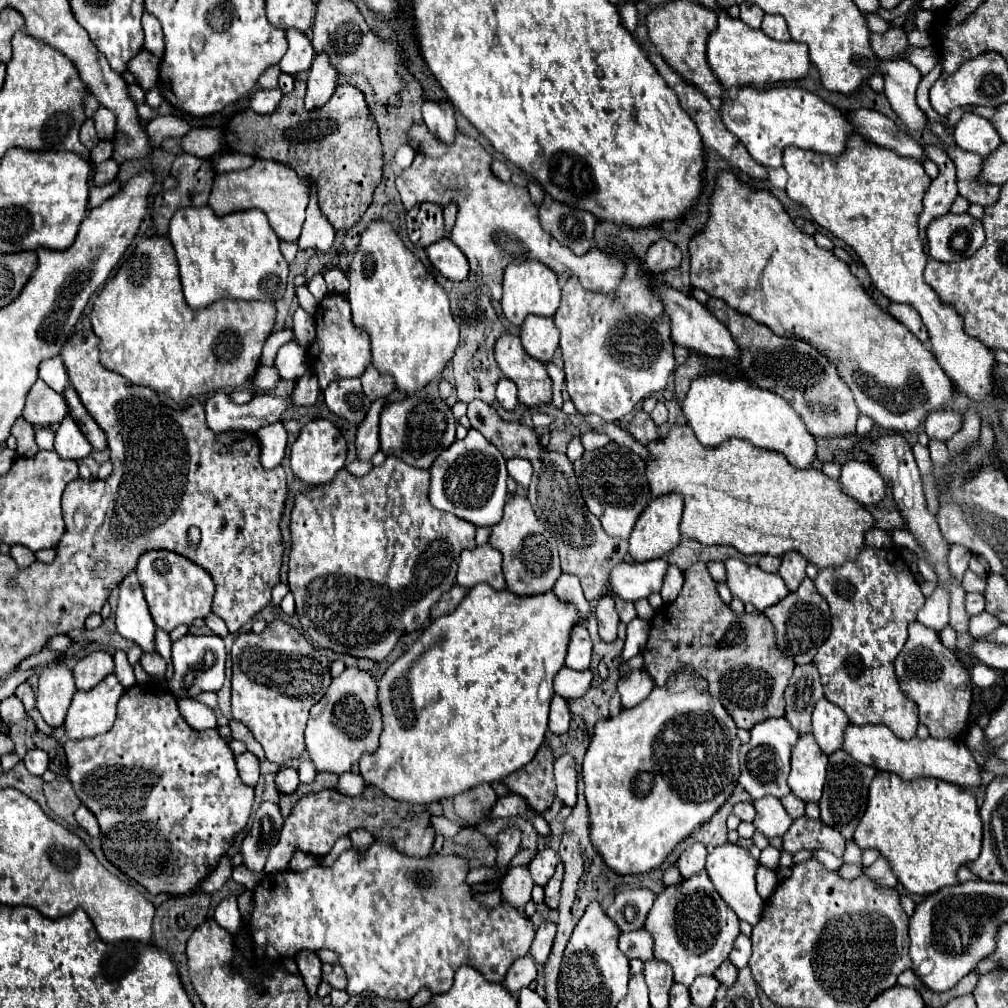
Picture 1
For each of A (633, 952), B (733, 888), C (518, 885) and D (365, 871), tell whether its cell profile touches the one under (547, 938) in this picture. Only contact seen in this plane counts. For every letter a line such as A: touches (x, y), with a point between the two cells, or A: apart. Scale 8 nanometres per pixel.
A: apart
B: apart
C: apart
D: touches (532, 942)

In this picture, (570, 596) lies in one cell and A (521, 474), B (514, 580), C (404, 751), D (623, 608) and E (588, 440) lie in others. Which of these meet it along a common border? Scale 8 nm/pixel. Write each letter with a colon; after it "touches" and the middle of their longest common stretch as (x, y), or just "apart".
A: apart
B: touches (555, 582)
C: touches (568, 604)
D: apart
E: apart

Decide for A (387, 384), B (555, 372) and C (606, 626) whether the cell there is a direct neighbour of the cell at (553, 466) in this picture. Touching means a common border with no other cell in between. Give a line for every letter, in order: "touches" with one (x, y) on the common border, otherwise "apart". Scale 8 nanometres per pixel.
A: apart
B: apart
C: touches (599, 597)

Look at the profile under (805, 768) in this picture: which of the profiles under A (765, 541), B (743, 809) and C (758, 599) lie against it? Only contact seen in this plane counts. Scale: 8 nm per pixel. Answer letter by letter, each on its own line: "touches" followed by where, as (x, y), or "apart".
A: apart
B: apart
C: apart

